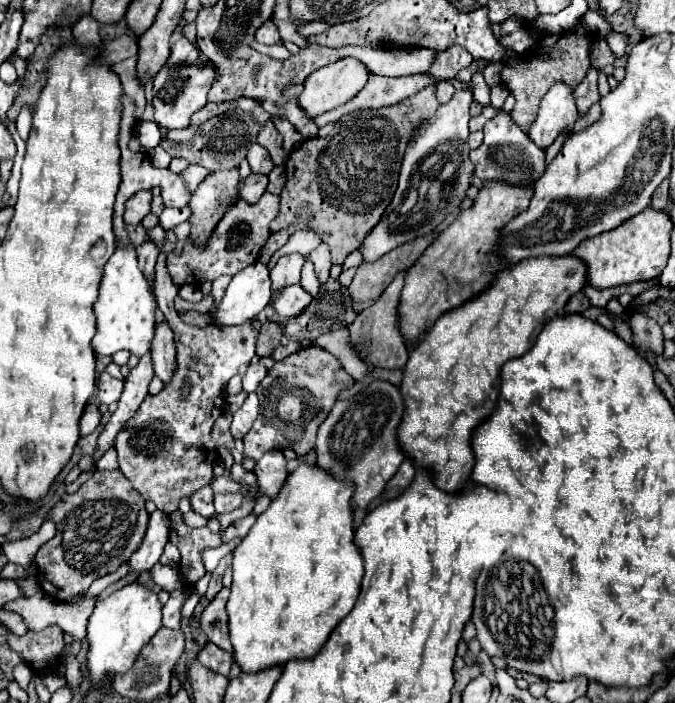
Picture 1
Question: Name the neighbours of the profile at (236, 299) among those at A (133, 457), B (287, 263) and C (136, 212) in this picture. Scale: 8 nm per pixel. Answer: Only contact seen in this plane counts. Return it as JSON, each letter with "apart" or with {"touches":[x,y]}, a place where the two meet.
{"A":{"touches":[237,324]},"B":{"touches":[270,282]},"C":"apart"}

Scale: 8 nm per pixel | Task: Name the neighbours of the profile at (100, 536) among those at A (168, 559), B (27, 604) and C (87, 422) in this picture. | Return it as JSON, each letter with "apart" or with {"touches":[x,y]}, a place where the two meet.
{"A":"apart","B":{"touches":[55,599]},"C":"apart"}

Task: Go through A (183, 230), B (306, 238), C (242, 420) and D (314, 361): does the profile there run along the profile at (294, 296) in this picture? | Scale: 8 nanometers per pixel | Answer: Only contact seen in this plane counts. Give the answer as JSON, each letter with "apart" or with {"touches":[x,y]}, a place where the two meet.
{"A":"apart","B":"apart","C":"apart","D":"apart"}

